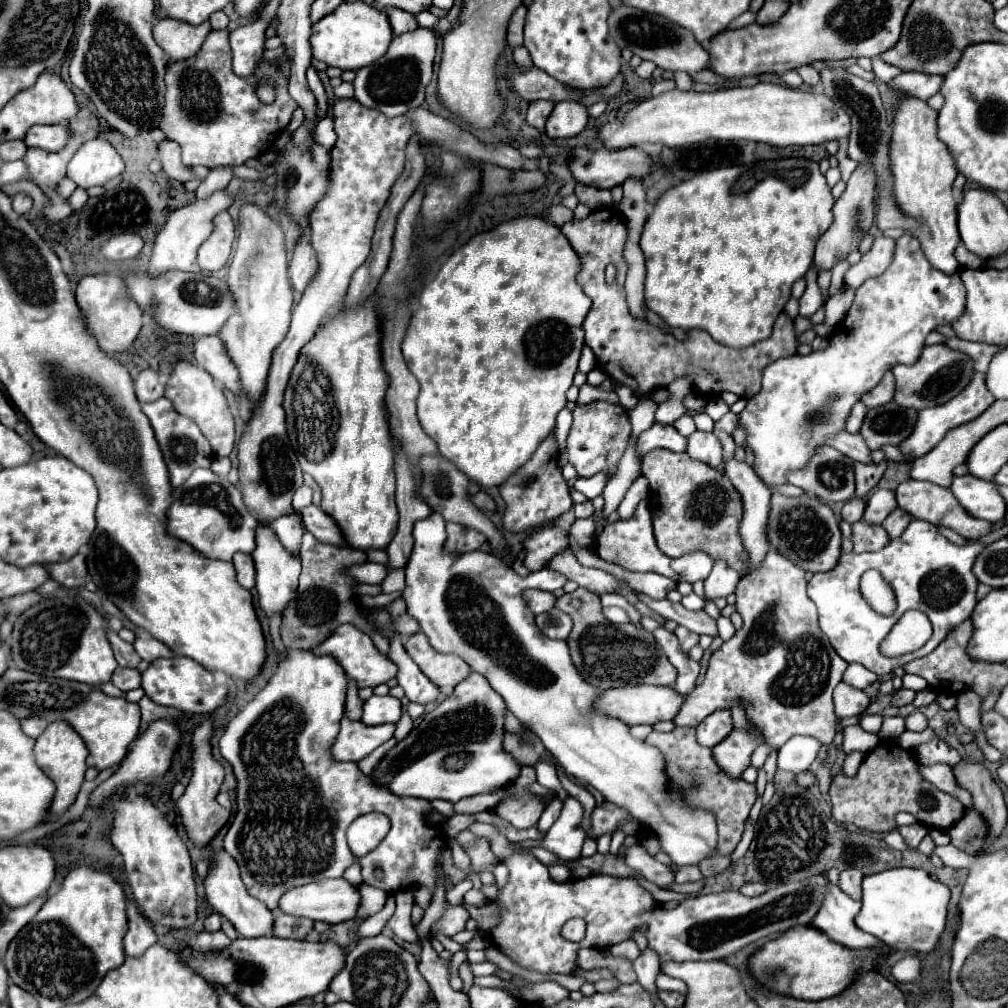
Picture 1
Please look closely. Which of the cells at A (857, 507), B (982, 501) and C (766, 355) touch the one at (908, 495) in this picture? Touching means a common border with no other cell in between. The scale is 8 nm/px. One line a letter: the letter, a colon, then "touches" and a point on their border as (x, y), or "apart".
A: apart
B: touches (966, 510)
C: apart

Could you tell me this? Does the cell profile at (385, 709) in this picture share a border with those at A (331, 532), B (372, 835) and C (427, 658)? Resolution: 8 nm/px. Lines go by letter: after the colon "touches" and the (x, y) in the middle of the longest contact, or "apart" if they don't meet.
A: apart
B: apart
C: apart

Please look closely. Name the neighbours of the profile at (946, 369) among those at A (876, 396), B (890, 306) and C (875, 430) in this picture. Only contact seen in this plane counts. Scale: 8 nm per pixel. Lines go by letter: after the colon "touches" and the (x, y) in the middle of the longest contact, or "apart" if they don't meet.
A: touches (894, 384)
B: touches (912, 363)
C: touches (904, 406)

